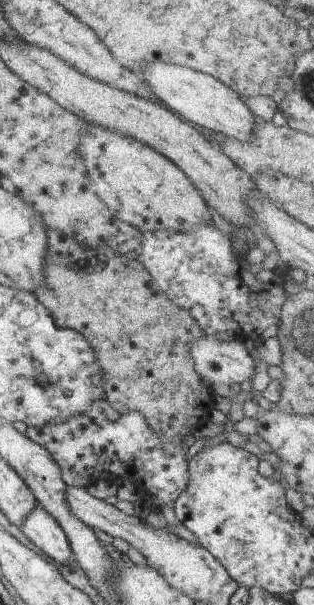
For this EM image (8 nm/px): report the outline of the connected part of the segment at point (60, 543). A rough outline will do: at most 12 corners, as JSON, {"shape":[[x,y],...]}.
{"shape":[[37,504],[19,528],[36,547],[70,564],[62,527]]}

